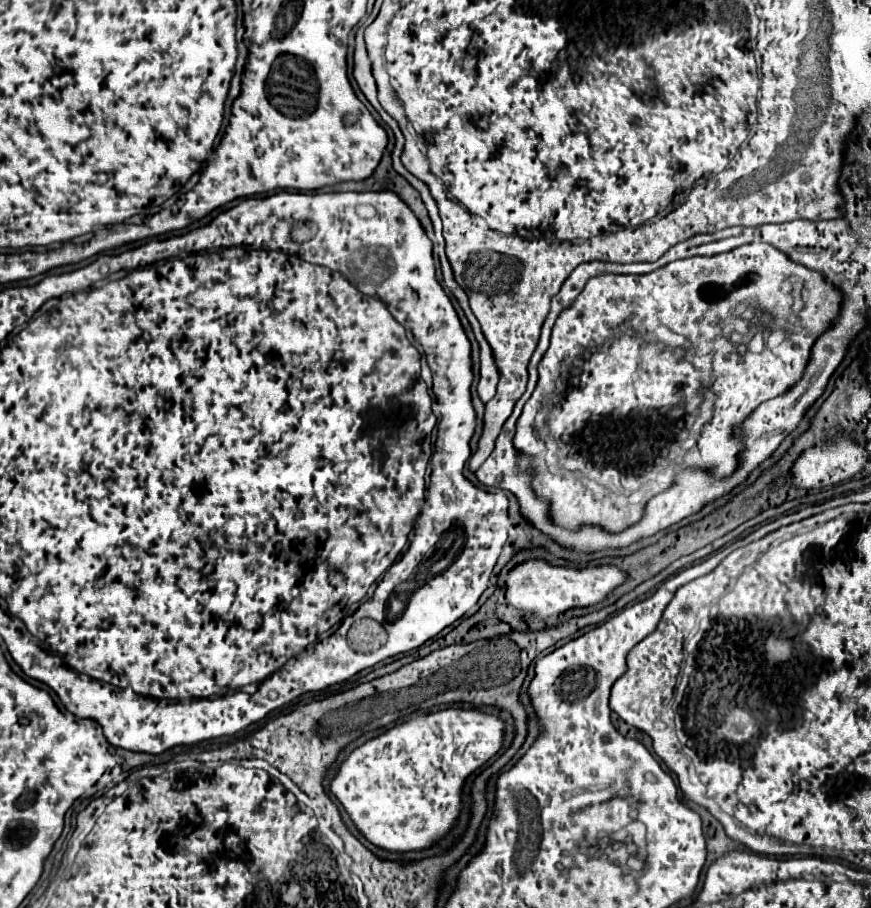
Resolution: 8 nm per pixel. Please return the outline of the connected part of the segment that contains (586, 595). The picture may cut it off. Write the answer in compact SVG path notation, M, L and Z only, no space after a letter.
M529 561L515 567L507 577L507 601L523 613L531 613L535 619L545 619L561 615L571 607L589 607L603 601L617 585L625 581L625 573L617 567L587 567L587 569L569 569L569 567L551 567L547 561Z

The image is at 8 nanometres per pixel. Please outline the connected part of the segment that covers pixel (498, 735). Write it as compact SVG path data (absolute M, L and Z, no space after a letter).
M447 707L435 713L425 713L387 729L383 735L369 739L353 753L349 753L339 765L339 771L335 773L329 789L343 805L343 809L349 813L357 831L371 845L389 853L423 851L433 847L455 827L455 821L463 809L461 801L463 783L471 773L475 773L481 765L485 765L491 757L495 757L501 751L503 735L505 735L505 721L481 709Z

